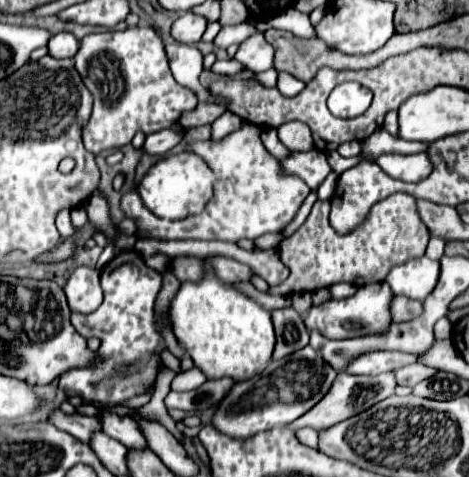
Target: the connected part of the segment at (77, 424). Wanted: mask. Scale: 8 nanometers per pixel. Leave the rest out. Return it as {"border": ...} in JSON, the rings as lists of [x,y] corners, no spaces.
{"border":[[[61,410],[51,412],[51,422],[63,430],[73,434],[77,440],[83,440],[85,444],[91,444],[91,438],[95,432],[103,432],[103,424],[97,416],[85,416],[85,414],[65,414]]]}

